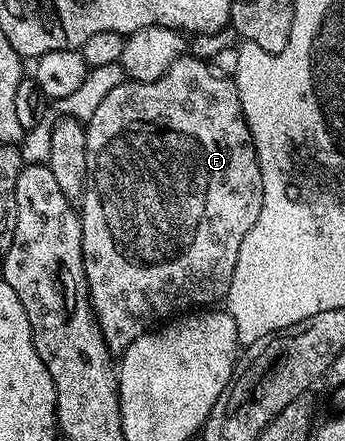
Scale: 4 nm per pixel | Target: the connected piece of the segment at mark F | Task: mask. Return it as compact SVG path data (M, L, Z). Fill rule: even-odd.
M186 54L179 58L164 75L160 78L156 78L156 82L144 82L143 84L123 82L120 86L116 86L116 90L112 90L112 94L108 94L108 98L104 98L104 102L100 102L100 106L96 106L96 114L92 114L92 118L85 121L86 145L88 146L88 166L86 167L86 191L82 193L80 201L80 219L82 222L82 261L84 262L86 284L90 287L91 309L95 319L98 320L98 328L102 332L102 337L104 338L107 348L109 348L111 353L114 354L125 352L128 346L132 346L132 342L137 336L143 336L145 332L151 331L153 324L150 323L152 323L153 320L162 322L167 318L173 317L175 314L181 313L183 310L194 310L199 306L217 305L214 303L216 303L221 296L223 299L223 297L229 293L232 274L236 270L236 258L240 254L240 246L244 242L248 230L252 230L252 226L256 226L256 218L260 218L260 206L262 205L262 199L264 198L262 179L260 178L260 166L258 165L258 155L254 149L254 139L250 137L250 128L246 125L246 119L242 113L242 107L240 106L238 88L235 86L231 77L222 75L221 72L211 67L207 61L206 65L204 61L197 60L196 57L190 55L191 54Z

